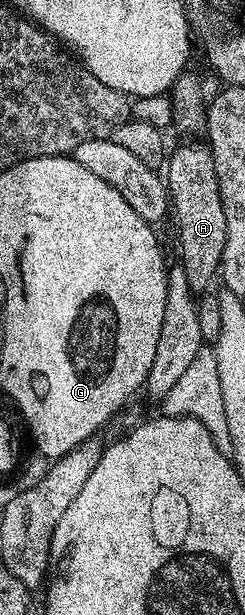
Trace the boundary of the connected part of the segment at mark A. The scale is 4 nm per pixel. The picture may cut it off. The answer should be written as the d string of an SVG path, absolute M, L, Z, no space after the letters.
M186 140L175 151L173 149L167 159L164 181L178 222L180 265L184 268L190 290L195 294L205 293L219 273L227 240L227 220L223 200L220 199L215 160L209 145L200 140Z

